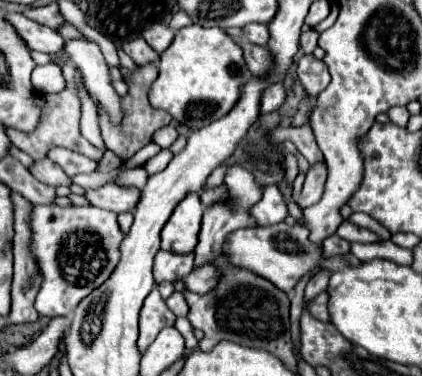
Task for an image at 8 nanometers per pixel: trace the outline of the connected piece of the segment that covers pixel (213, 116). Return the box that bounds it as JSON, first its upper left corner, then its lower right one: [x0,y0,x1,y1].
[148,24,250,130]

